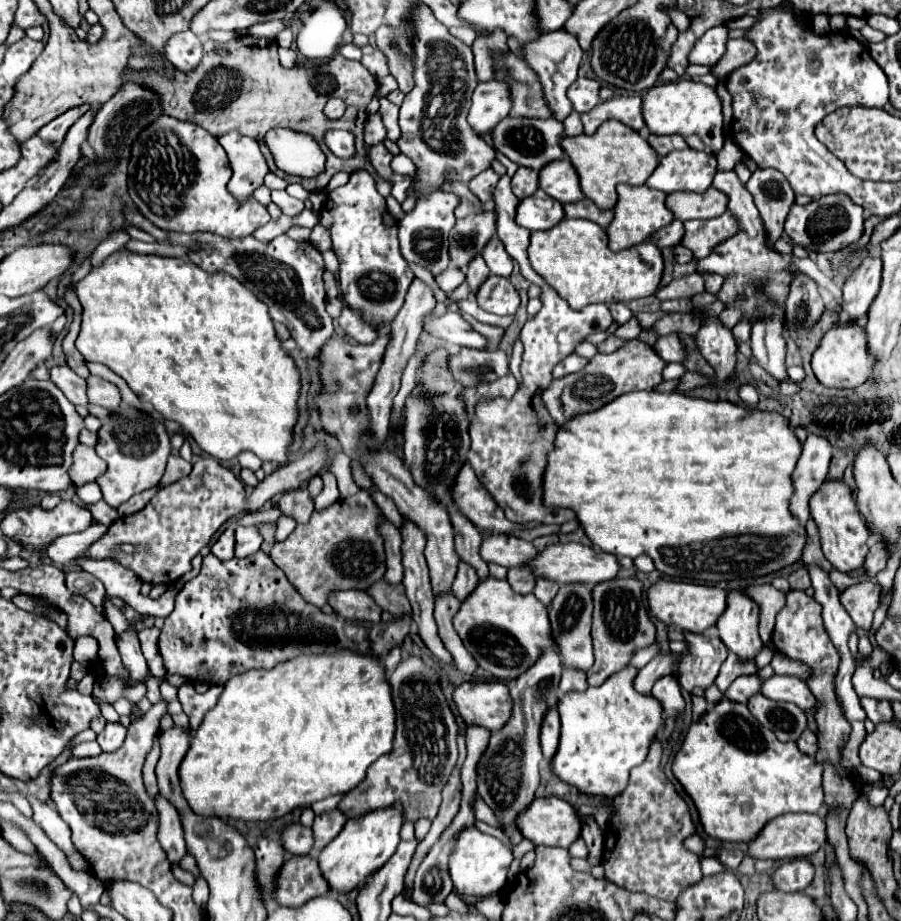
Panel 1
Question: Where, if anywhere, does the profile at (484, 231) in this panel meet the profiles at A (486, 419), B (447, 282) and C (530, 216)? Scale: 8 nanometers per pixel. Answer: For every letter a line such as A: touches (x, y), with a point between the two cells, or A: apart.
A: touches (495, 219)
B: touches (456, 266)
C: apart

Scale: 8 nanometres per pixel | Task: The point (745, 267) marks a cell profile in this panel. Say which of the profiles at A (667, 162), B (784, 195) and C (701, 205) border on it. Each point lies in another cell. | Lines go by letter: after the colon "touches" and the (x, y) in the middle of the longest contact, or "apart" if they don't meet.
A: touches (712, 177)
B: touches (759, 214)
C: touches (722, 192)

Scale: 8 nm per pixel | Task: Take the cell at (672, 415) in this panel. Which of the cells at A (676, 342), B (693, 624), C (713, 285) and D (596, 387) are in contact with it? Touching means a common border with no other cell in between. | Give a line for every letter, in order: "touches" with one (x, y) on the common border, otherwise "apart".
A: apart
B: touches (704, 583)
C: apart
D: touches (608, 403)

